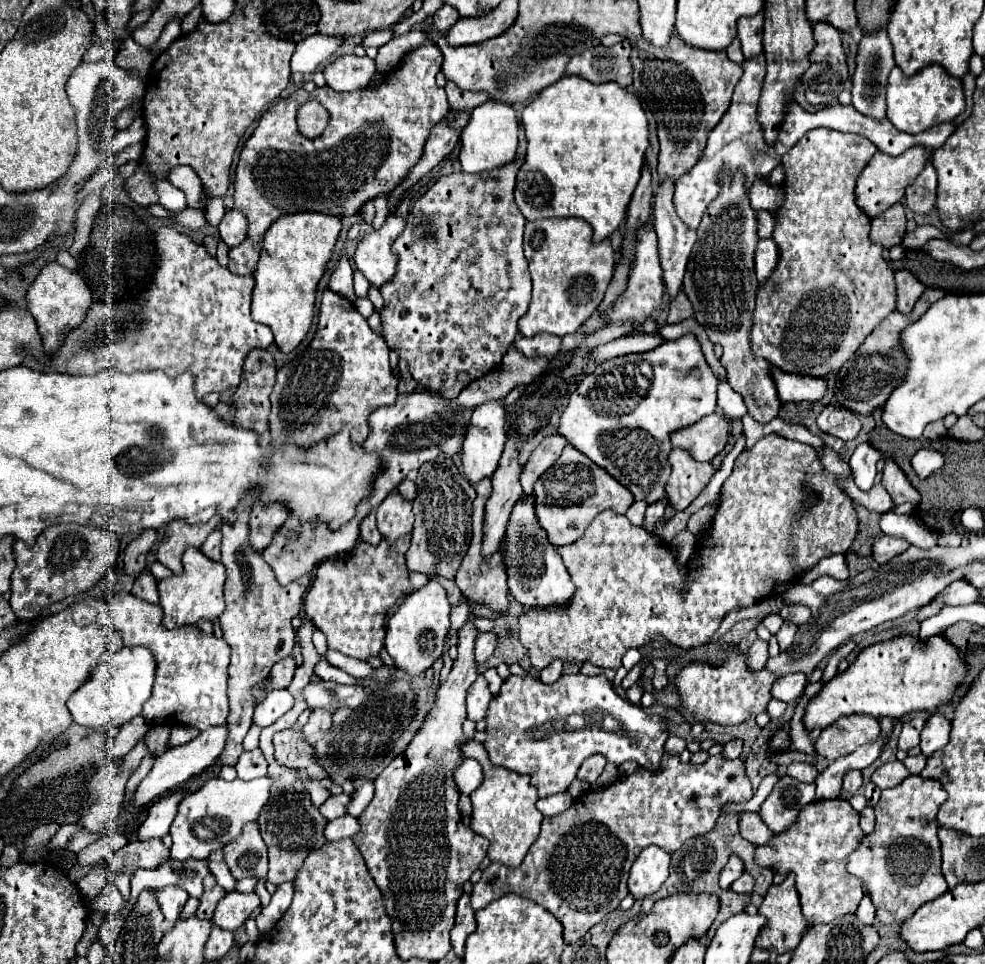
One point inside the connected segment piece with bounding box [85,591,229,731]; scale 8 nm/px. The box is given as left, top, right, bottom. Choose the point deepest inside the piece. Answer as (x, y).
(191, 687)

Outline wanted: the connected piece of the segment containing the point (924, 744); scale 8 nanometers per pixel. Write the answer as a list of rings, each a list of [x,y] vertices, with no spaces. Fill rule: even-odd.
[[[933,713],[923,731],[921,731],[921,753],[925,757],[929,757],[931,753],[943,749],[947,745],[947,739],[949,739],[949,731],[951,731],[951,723],[941,715],[941,713]]]

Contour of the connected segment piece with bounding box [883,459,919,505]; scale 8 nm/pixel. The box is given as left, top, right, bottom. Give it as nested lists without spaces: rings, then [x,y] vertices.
[[[887,459],[887,463],[885,463],[883,485],[889,491],[889,495],[891,495],[891,499],[893,499],[895,505],[919,499],[919,493],[911,487],[909,479],[905,477],[905,473],[899,469],[899,465],[893,459]]]

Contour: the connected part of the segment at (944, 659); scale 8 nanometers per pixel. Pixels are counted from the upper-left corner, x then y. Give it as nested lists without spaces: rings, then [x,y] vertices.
[[[899,635],[891,641],[883,641],[877,645],[871,645],[863,649],[857,659],[849,665],[845,673],[837,673],[823,689],[809,701],[807,713],[803,717],[803,723],[807,731],[813,729],[823,729],[839,719],[839,715],[853,715],[853,713],[865,713],[871,717],[891,717],[891,719],[901,719],[913,711],[937,711],[939,705],[949,703],[957,685],[965,679],[967,675],[967,665],[959,655],[959,649],[951,645],[945,637],[931,637],[927,643],[921,643],[917,637],[911,635]]]

